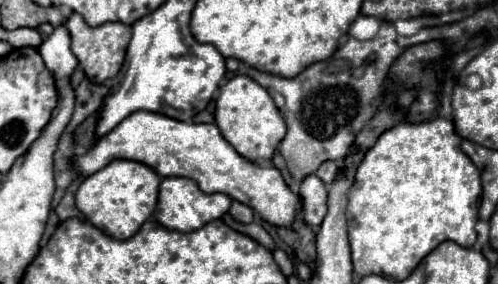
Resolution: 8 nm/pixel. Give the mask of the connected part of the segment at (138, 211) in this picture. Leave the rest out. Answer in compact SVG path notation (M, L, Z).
M114 159L104 169L86 177L76 191L76 207L86 219L114 239L130 239L140 225L154 213L160 175L144 163Z

